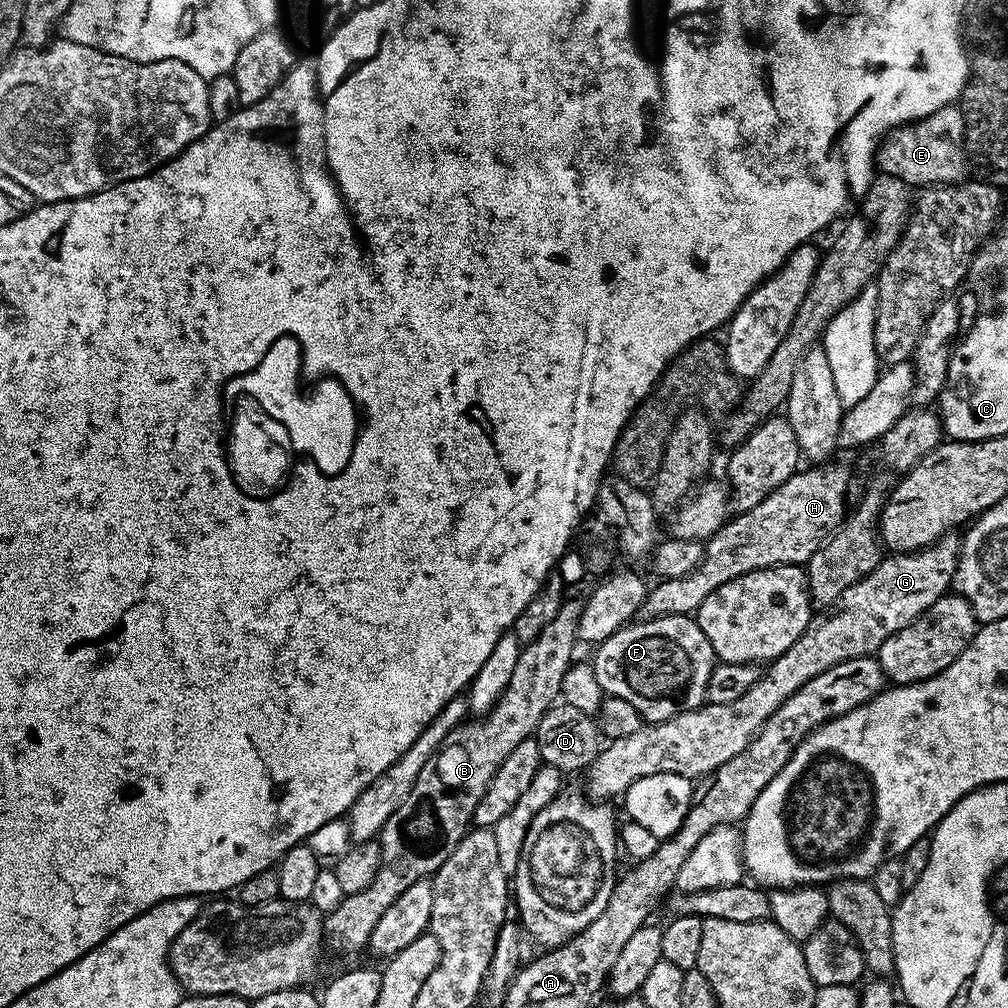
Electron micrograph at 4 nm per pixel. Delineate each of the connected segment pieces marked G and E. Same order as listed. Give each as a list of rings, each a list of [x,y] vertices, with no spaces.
[[[945,534],[935,544],[930,545],[929,548],[922,548],[918,552],[885,555],[871,574],[854,582],[854,586],[846,589],[836,599],[835,604],[827,610],[813,615],[804,633],[794,642],[794,646],[790,646],[790,650],[786,650],[778,659],[771,661],[763,669],[762,675],[754,682],[754,686],[750,686],[750,690],[746,690],[746,694],[742,694],[742,698],[736,699],[735,702],[705,703],[703,708],[683,712],[674,718],[663,720],[661,724],[649,723],[647,726],[641,726],[627,738],[607,741],[601,747],[600,753],[596,755],[596,761],[588,765],[586,769],[587,795],[593,801],[608,802],[611,801],[611,796],[623,797],[627,788],[634,782],[638,782],[638,778],[646,778],[650,774],[662,774],[663,772],[689,778],[711,777],[712,773],[718,770],[718,766],[730,762],[730,758],[734,758],[734,754],[742,754],[742,750],[746,750],[746,746],[760,731],[760,727],[767,722],[770,714],[774,714],[774,710],[778,710],[778,706],[782,706],[782,702],[786,702],[786,698],[790,698],[790,694],[794,694],[799,688],[806,686],[806,682],[810,682],[810,678],[830,670],[830,666],[838,666],[838,662],[879,653],[882,642],[886,642],[886,638],[890,638],[894,634],[898,634],[898,630],[910,626],[910,622],[914,622],[923,612],[928,612],[930,606],[934,606],[934,602],[938,602],[938,598],[949,595],[950,585],[956,578],[956,563],[960,557],[961,543],[959,535]]]
[[[947,104],[929,116],[893,128],[877,151],[876,163],[883,175],[902,178],[909,186],[958,184],[969,175],[968,152],[970,156],[963,107]]]

